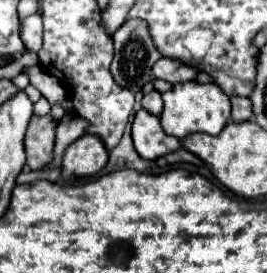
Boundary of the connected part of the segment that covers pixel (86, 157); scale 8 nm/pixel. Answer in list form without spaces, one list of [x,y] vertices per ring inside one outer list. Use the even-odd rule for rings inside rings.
[[[83,135],[65,149],[61,163],[61,177],[67,183],[71,179],[91,177],[103,169],[107,157],[109,157],[107,149],[99,137]]]

